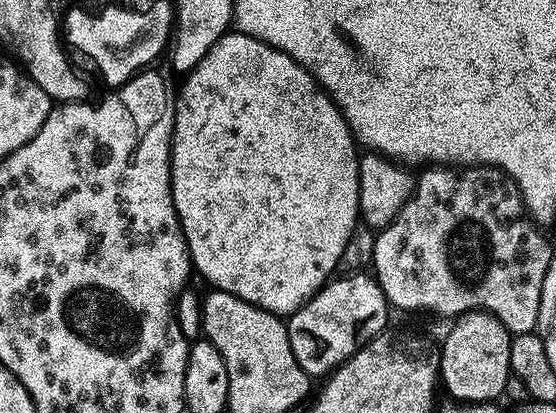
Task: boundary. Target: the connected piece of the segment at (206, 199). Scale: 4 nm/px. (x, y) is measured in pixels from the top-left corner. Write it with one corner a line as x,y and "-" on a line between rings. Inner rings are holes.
226,31
220,39
199,59
195,68
184,74
181,94
176,94
173,110
173,147
169,154
169,182
173,188
173,206
181,221
181,234
189,247
194,270
197,269
210,281
214,290
230,293
247,303
269,313
291,315
300,309
322,285
334,276
340,255
349,241
354,240
353,228
359,225
359,146
345,116
337,110
337,104
318,85
317,80
295,59
283,51
271,47
245,33

